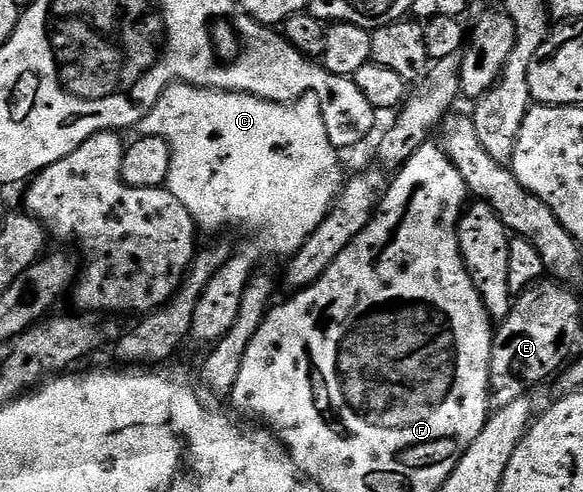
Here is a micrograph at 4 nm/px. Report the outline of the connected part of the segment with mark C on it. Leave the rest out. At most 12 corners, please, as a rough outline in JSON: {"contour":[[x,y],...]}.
{"contour":[[172,83],[137,129],[200,230],[259,229],[191,337],[233,327],[345,184],[315,95]]}

